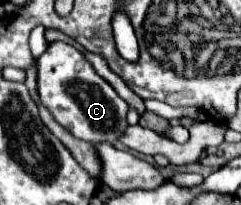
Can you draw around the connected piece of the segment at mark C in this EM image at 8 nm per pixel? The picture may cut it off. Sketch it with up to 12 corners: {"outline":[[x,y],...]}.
{"outline":[[66,42],[36,60],[38,100],[72,136],[116,144],[128,104]]}

